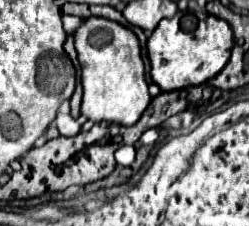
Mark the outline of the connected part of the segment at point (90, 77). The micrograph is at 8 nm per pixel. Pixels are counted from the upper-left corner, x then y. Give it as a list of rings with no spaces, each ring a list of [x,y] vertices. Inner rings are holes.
[[[88,17],[74,31],[74,47],[82,67],[82,107],[80,113],[94,121],[108,121],[118,125],[134,125],[144,109],[150,105],[148,83],[144,79],[144,61],[136,35],[116,21],[104,17]]]

